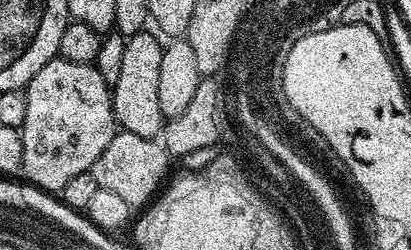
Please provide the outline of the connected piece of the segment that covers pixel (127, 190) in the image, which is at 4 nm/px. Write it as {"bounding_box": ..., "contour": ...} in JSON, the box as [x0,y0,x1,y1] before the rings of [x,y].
{"bounding_box":[90,130,168,209],"contour":[[[120,130],[113,137],[113,141],[109,141],[105,153],[97,157],[90,172],[101,189],[109,189],[109,193],[121,196],[125,205],[132,209],[143,209],[156,198],[157,192],[164,186],[168,178],[167,162],[167,150],[158,138],[137,137],[137,133]]]}

